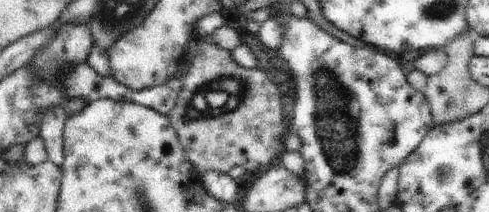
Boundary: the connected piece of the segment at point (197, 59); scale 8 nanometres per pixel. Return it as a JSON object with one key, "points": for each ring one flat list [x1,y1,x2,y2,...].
{"points":[[197,38,197,50,186,75,181,81,175,106,168,117,172,127,177,131,179,142,184,148,185,156,194,165,195,174,199,177,210,170,227,174,232,167,242,165,248,171,260,169,270,161,277,161,284,149,287,130,284,124,282,101,278,85,262,70,245,68,238,65,231,51,211,44,207,38]]}

